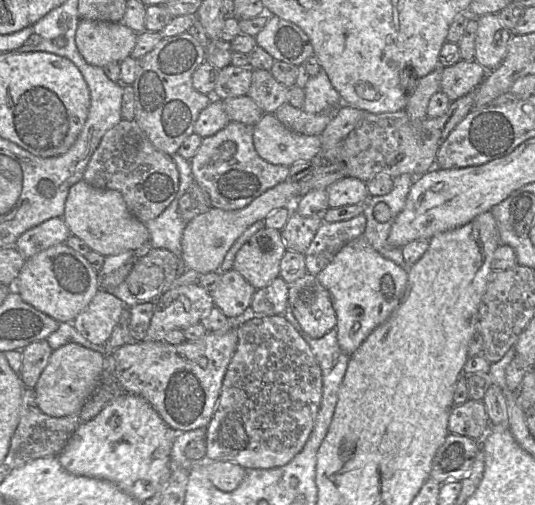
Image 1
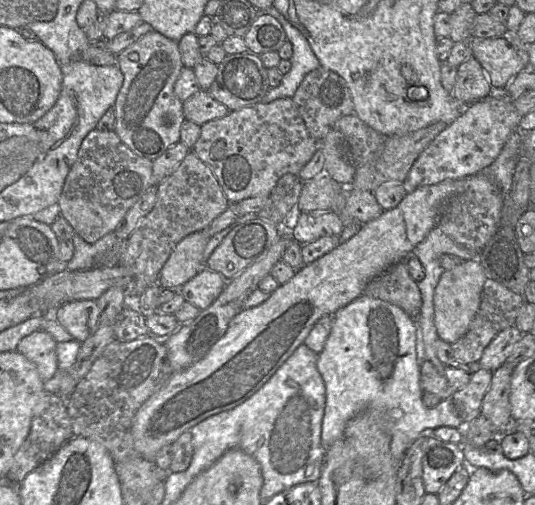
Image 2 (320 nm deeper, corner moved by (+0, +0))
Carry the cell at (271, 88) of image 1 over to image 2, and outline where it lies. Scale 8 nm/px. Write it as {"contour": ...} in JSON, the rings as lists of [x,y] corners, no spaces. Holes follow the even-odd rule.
{"contour":[[[247,50],[224,57],[207,91],[233,111],[260,102],[269,89],[266,67],[259,55]]]}

